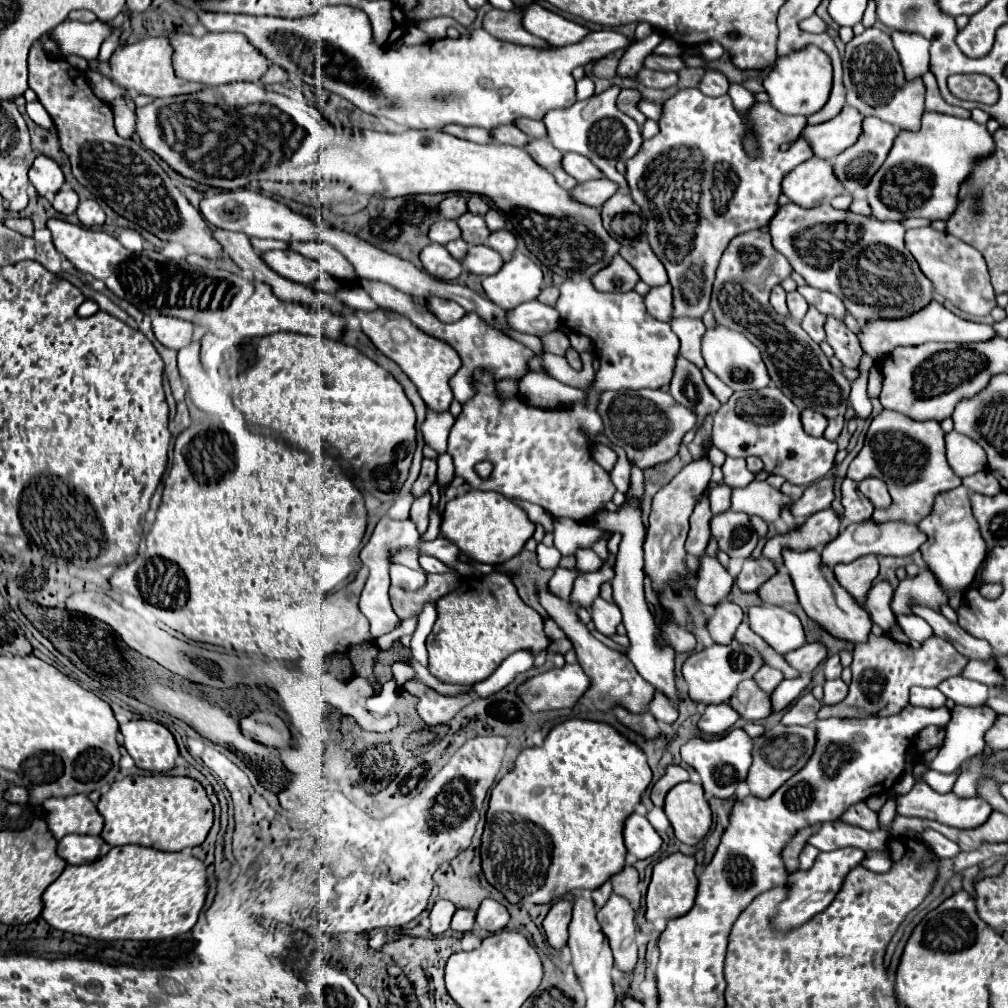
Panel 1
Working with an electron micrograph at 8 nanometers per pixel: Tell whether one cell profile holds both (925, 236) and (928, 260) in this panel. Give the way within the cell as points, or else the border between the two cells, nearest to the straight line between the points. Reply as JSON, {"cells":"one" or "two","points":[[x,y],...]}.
{"cells":"one","points":[[926,248]]}

